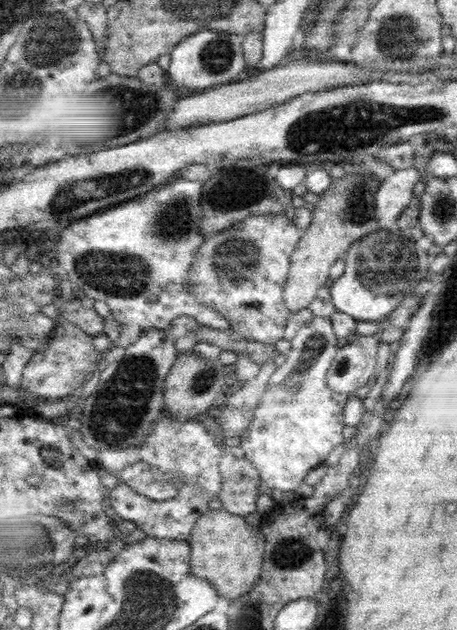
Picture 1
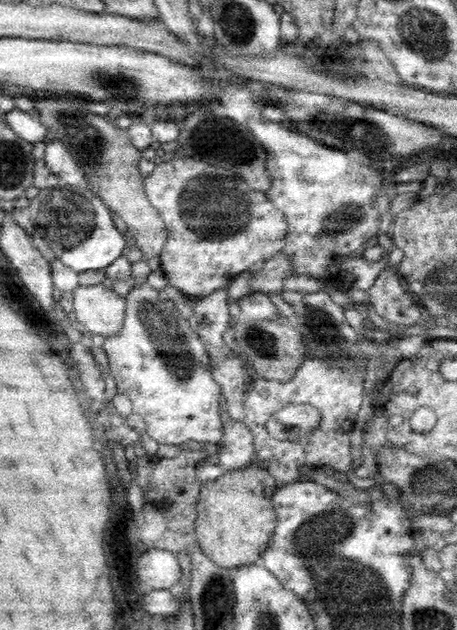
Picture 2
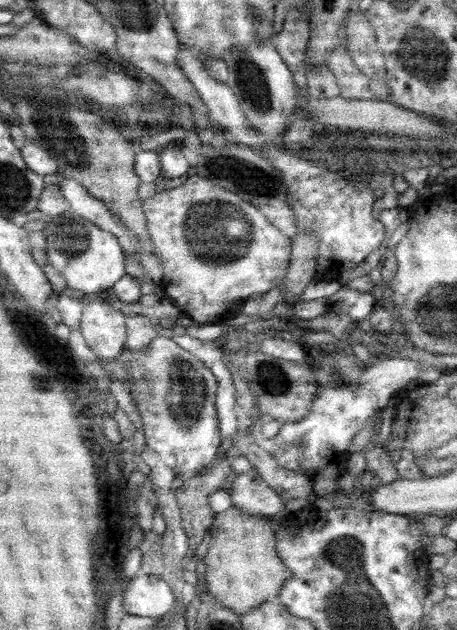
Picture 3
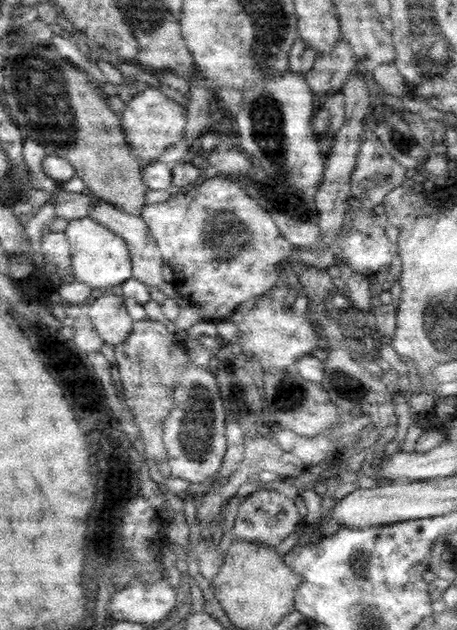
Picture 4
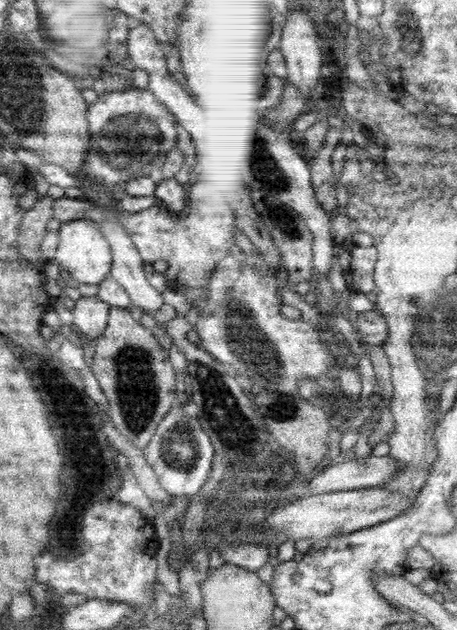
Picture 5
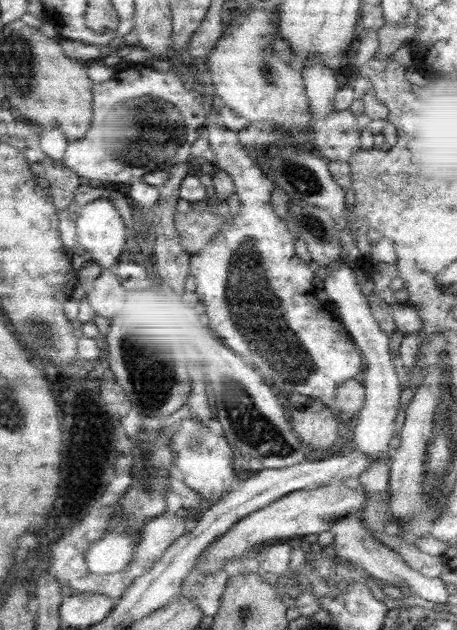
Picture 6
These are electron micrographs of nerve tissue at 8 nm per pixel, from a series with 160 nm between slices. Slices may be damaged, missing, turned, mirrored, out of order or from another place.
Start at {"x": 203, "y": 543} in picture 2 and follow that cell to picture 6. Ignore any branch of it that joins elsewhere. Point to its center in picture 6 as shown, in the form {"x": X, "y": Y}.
{"x": 251, "y": 617}

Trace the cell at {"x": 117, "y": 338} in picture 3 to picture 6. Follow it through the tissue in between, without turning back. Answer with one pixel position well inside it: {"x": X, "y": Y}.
{"x": 105, "y": 296}

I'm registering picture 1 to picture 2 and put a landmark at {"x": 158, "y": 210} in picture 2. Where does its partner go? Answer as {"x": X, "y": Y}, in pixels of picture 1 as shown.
{"x": 293, "y": 259}

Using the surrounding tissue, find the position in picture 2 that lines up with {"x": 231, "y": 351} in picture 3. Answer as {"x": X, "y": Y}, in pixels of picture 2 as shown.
{"x": 229, "y": 325}

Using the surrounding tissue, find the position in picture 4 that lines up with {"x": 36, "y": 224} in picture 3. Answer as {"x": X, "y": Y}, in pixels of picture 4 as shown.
{"x": 44, "y": 229}

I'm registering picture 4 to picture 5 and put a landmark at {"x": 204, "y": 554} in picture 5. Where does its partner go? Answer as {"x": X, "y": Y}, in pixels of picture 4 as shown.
{"x": 225, "y": 548}

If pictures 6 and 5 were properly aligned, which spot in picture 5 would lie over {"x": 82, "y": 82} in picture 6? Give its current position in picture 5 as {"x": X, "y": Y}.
{"x": 69, "y": 93}

